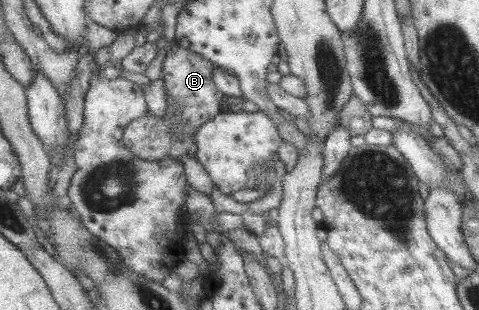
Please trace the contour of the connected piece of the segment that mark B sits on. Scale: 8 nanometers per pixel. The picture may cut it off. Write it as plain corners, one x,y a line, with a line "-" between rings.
174,44
164,60
161,77
165,79
171,100
166,116
156,116
150,110
146,116
136,118
125,133
125,140
136,156
150,163
163,163
168,157
183,160
188,154
198,156
198,141
194,139
194,134
224,112
222,104
226,95
216,85
216,66
215,62
204,58
203,54

